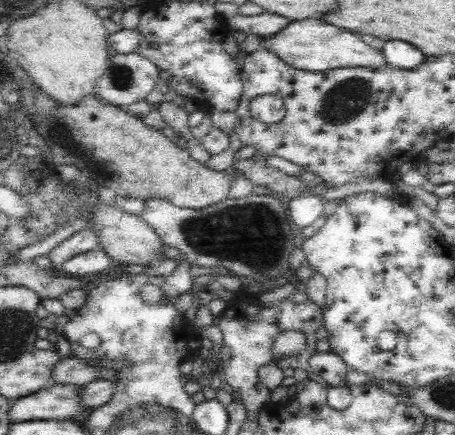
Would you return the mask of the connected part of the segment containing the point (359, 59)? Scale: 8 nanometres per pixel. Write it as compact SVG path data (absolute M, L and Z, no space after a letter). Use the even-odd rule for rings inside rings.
M319 18L291 21L279 33L259 37L259 42L260 47L273 51L273 54L276 54L286 66L296 67L298 70L324 72L352 66L372 66L372 68L380 66L381 68L382 65L386 65L384 54L374 52L354 34L340 30L328 22L322 22Z

